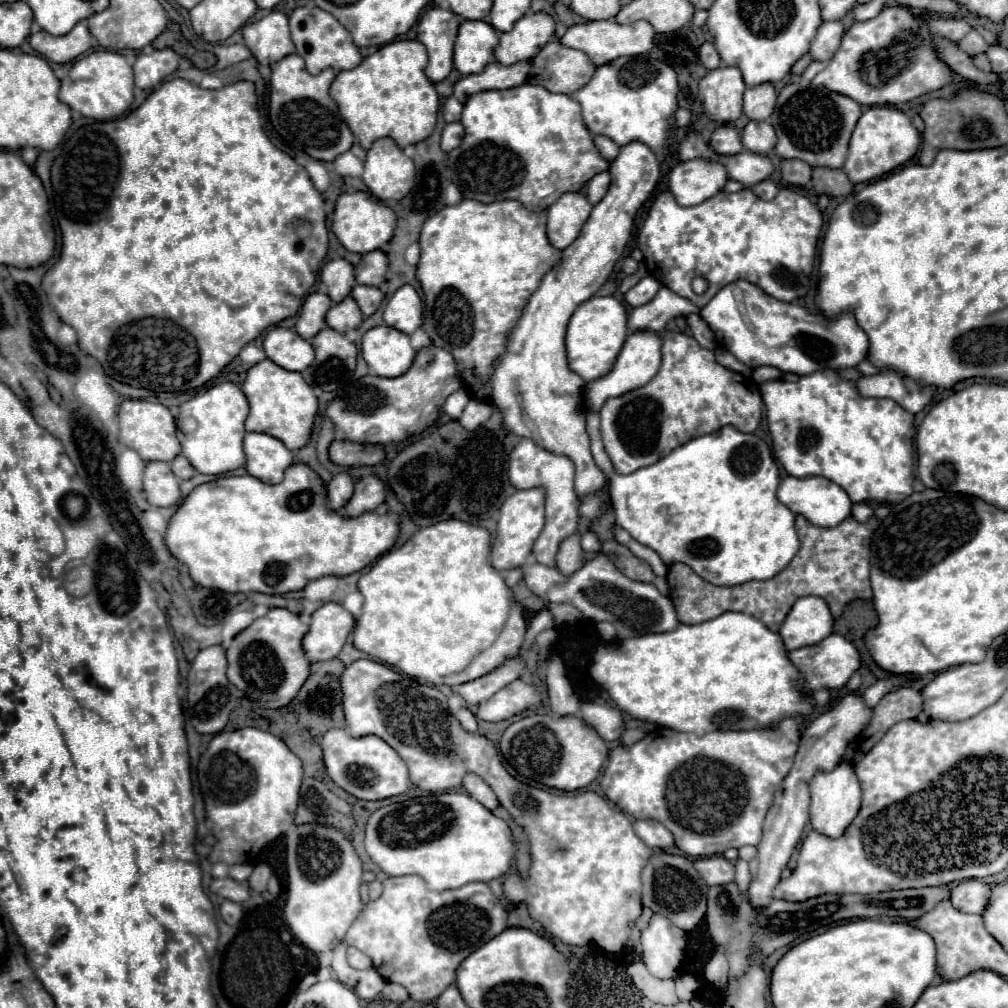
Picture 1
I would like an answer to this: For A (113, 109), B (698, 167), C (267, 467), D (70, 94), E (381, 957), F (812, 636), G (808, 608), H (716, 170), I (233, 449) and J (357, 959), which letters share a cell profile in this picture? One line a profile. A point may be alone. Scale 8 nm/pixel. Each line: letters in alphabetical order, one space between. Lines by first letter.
A D
B H
C
E
F G
I
J

